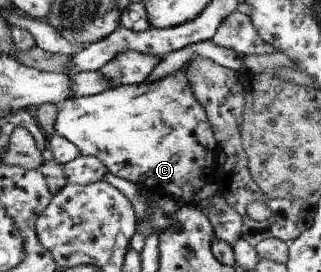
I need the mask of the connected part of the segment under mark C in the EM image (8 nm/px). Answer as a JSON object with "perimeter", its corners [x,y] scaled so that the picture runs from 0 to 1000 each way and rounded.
{"perimeter":[[[573,246],[477,301],[449,298],[430,313],[374,313],[368,320],[336,324],[290,353],[255,353],[246,360],[218,357],[184,386],[171,478],[174,489],[199,500],[212,518],[221,518],[237,533],[255,574],[302,577],[336,618],[336,632],[352,636],[368,651],[383,651],[389,662],[408,665],[442,691],[455,691],[470,717],[480,717],[480,724],[492,724],[495,717],[542,717],[539,728],[548,732],[561,754],[601,746],[601,717],[632,680],[651,676],[654,669],[685,669],[692,662],[692,629],[673,607],[673,577],[685,533],[679,533],[670,515],[636,390],[623,386],[623,375],[611,364],[611,353],[592,320],[589,290],[583,287]]]}

